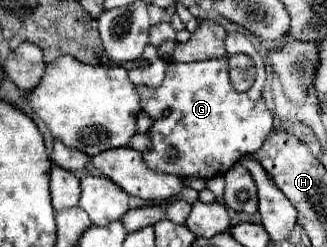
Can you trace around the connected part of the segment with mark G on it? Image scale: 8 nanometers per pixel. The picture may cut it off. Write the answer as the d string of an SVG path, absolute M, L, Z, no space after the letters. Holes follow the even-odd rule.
M228 33L226 53L228 57L246 53L256 63L256 81L248 91L238 93L232 89L228 77L228 59L208 59L204 63L170 63L160 87L136 85L142 109L152 119L152 127L146 131L152 147L140 151L144 163L150 169L178 175L182 179L212 179L226 173L232 163L236 165L244 153L256 153L274 131L274 119L262 97L266 75L260 53L242 33ZM164 109L170 109L168 117L162 115Z

